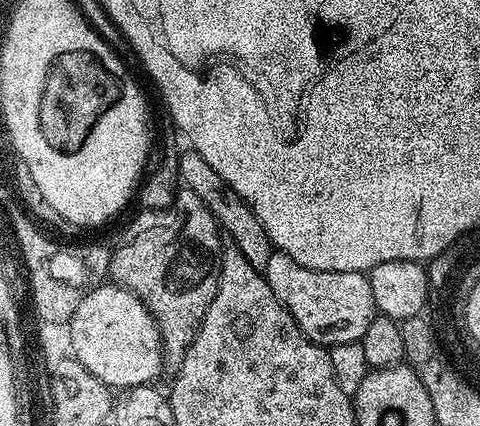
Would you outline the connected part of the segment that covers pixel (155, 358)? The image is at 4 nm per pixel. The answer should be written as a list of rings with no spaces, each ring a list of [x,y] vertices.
[[[101,284],[85,294],[72,320],[72,349],[76,357],[109,388],[147,386],[155,383],[165,365],[160,329],[138,295],[124,286]]]

